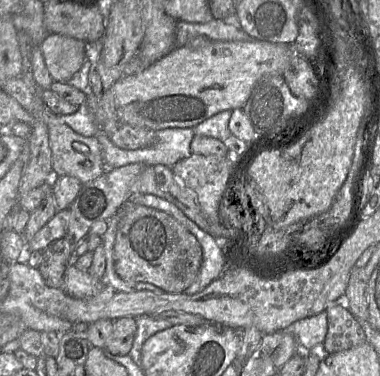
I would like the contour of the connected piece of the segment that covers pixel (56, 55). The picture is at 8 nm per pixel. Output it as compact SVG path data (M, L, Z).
M48 34L40 44L53 81L68 81L87 60L87 43L60 34Z

